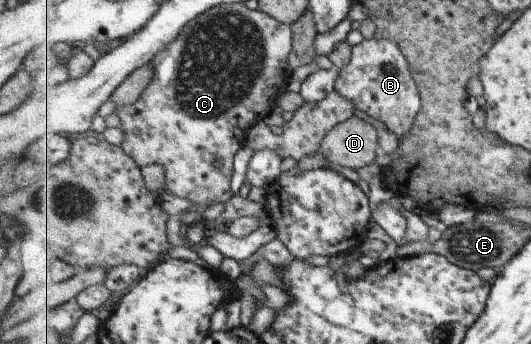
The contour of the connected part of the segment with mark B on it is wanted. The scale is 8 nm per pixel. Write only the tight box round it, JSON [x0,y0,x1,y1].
[335,38,423,137]

